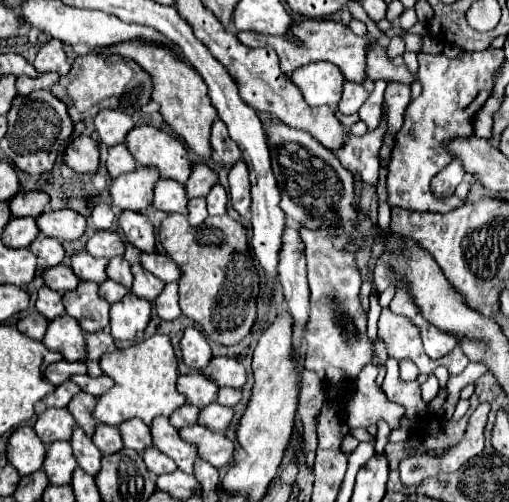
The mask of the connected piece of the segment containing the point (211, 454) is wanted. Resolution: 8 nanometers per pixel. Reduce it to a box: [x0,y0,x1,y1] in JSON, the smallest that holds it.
[178,425,234,467]

